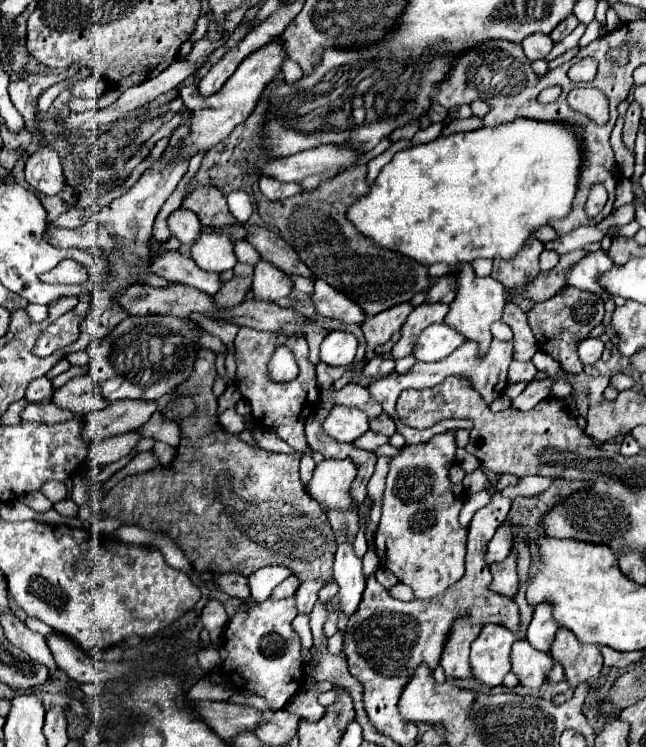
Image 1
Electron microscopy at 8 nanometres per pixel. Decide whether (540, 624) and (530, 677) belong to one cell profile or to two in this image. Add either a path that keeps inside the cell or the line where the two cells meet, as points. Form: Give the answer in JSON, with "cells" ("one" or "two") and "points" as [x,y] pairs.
{"cells":"two","points":[[526,638],[535,649],[550,654]]}

